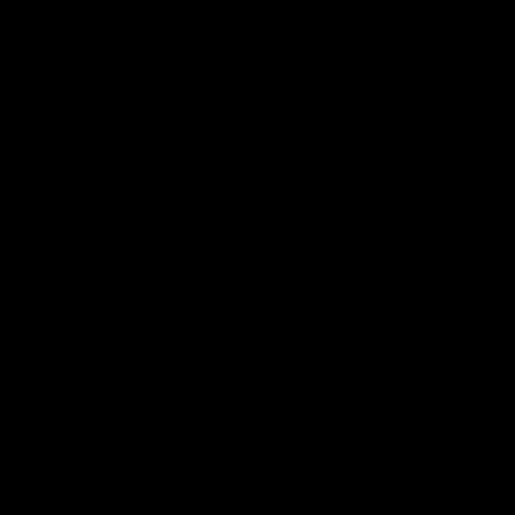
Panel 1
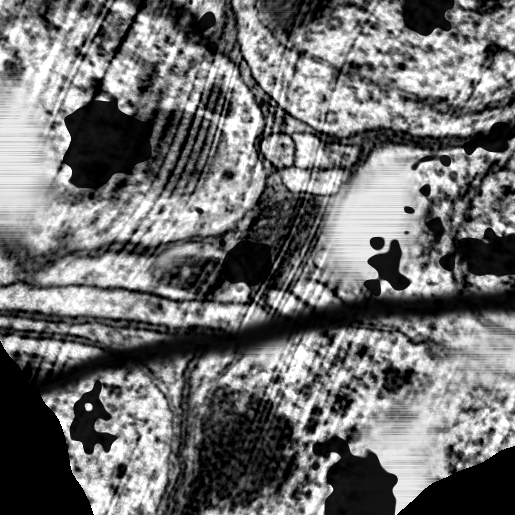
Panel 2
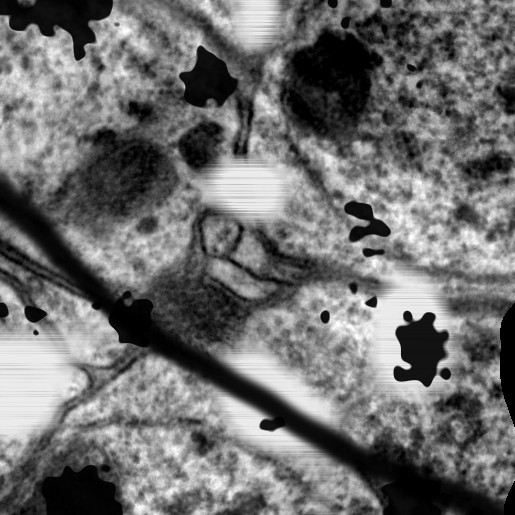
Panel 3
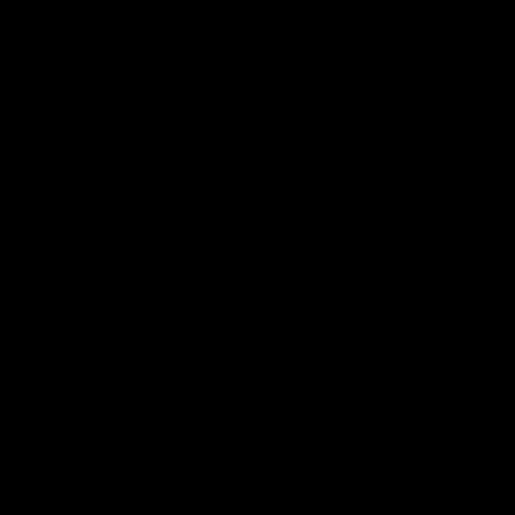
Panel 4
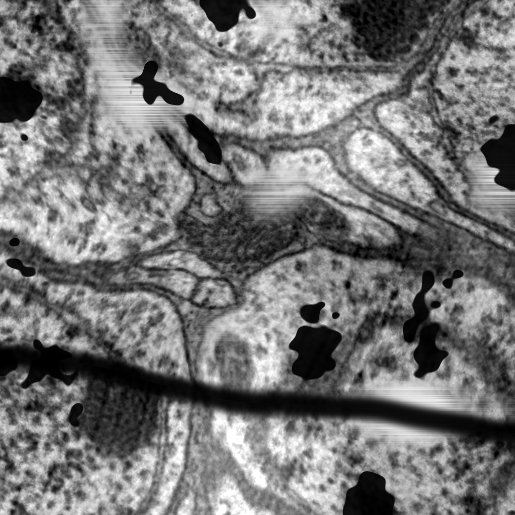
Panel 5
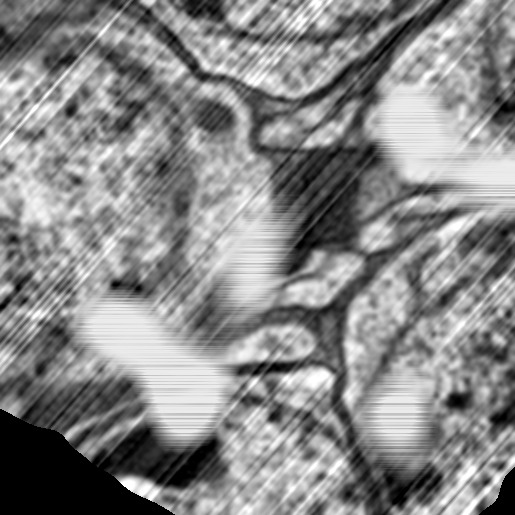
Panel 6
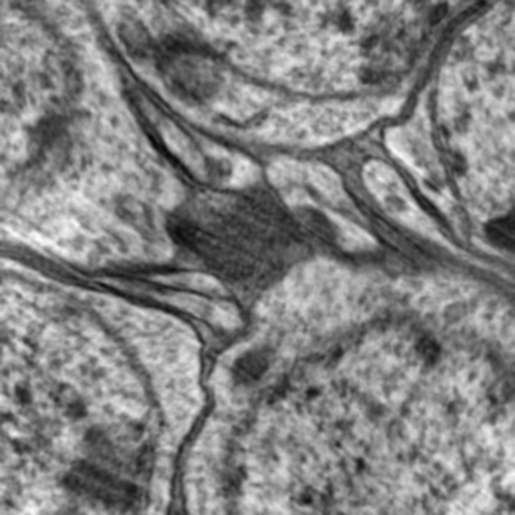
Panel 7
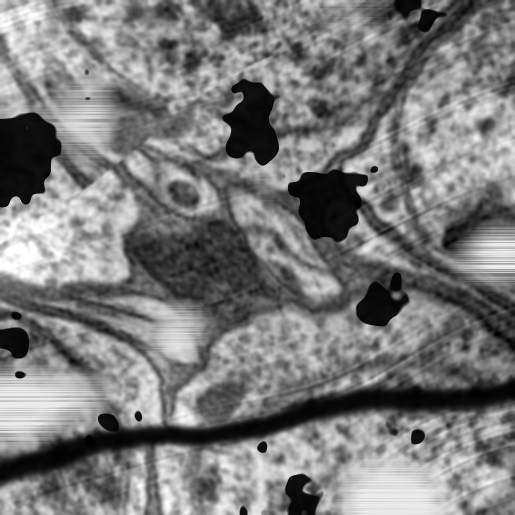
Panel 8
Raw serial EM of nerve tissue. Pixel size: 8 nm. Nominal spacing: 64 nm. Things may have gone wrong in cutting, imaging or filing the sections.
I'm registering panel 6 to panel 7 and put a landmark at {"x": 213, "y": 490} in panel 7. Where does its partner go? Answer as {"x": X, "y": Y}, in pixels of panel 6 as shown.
{"x": 116, "y": 36}

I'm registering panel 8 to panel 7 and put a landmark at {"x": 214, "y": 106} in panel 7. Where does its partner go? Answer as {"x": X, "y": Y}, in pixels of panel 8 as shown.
{"x": 182, "y": 138}

